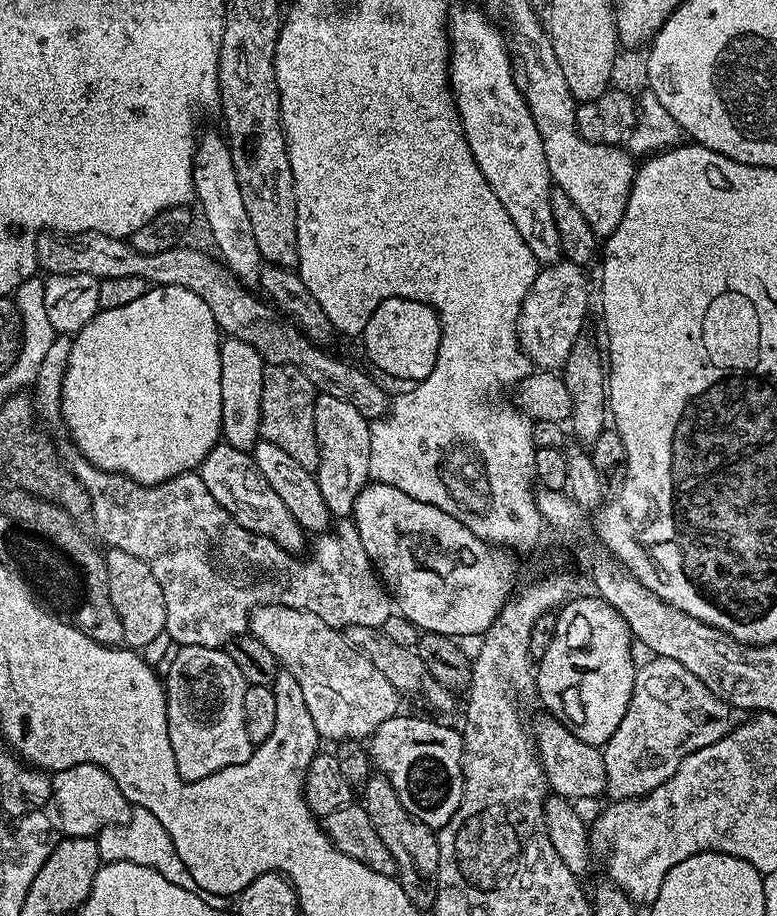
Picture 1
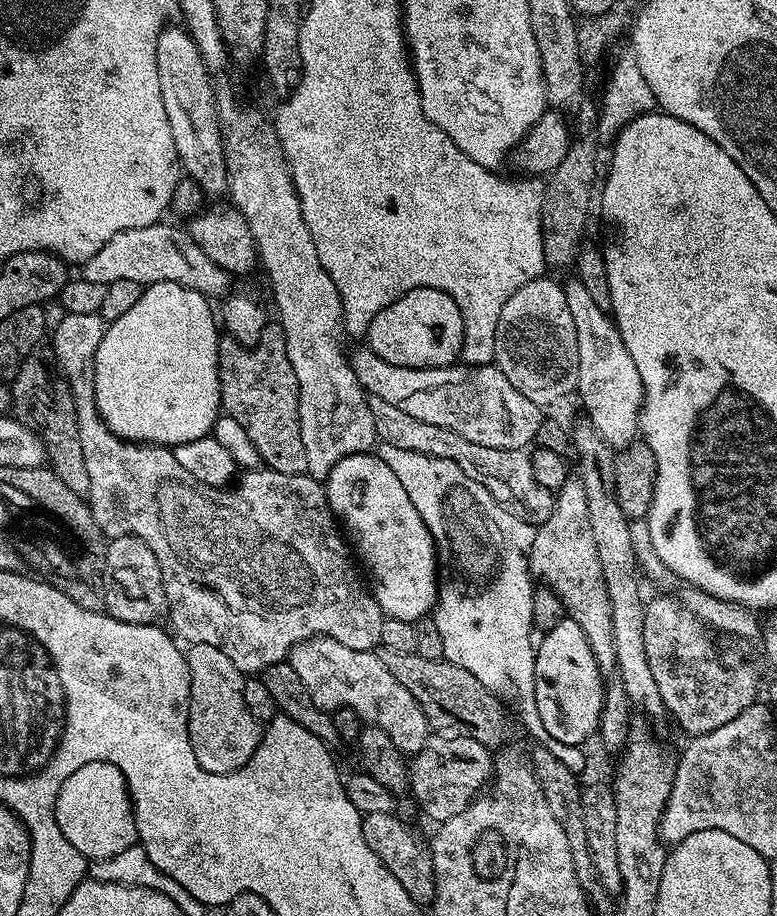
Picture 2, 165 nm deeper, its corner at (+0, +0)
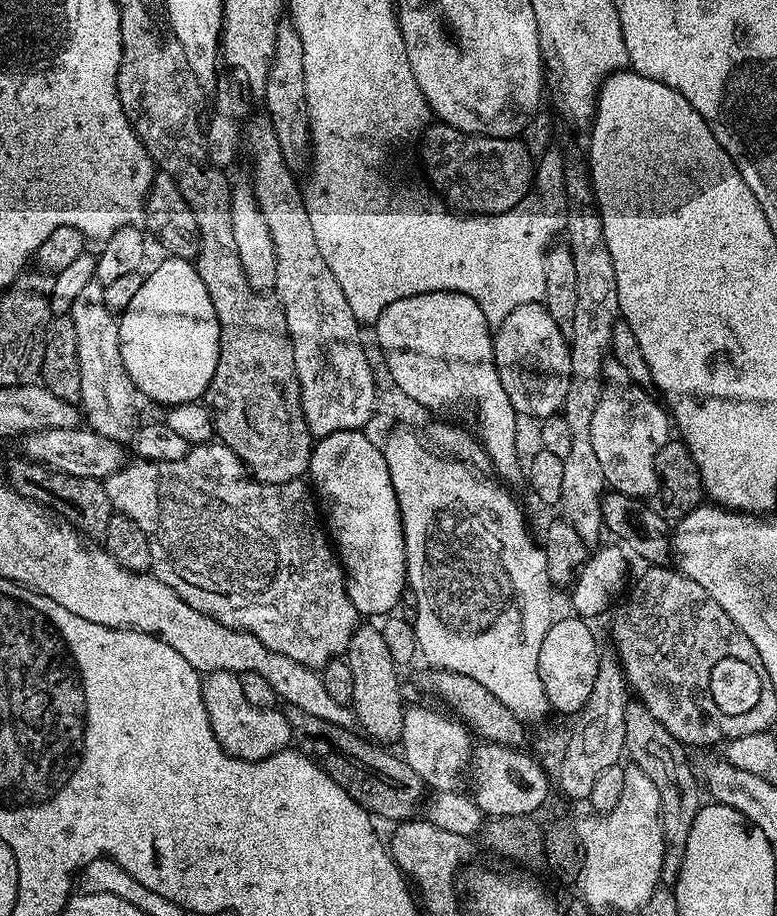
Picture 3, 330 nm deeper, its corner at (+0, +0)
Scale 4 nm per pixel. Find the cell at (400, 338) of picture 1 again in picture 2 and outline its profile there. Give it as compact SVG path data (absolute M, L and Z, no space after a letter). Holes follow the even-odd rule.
M419 288L402 294L372 319L366 344L378 358L386 358L394 366L441 368L461 359L463 337L462 314L454 298L442 290Z

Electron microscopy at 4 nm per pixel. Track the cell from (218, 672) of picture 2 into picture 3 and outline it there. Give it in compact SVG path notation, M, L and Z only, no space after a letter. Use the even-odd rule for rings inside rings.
M210 672L202 680L202 702L206 706L206 718L210 718L210 730L214 738L222 746L224 752L229 752L239 760L265 760L274 754L285 751L288 744L294 740L294 729L283 711L276 708L255 708L246 702L246 694L242 694L242 682L235 672Z

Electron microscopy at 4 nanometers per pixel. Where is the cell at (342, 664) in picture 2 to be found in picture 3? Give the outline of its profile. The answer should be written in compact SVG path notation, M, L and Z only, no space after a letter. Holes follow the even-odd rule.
M408 706L404 709L404 725L402 726L404 752L402 751L402 759L410 766L410 770L414 770L414 774L422 777L429 789L437 792L456 792L459 789L460 779L463 776L465 779L474 751L474 740L470 735L469 729L457 719L451 719L439 716L436 712L427 712L424 708Z

